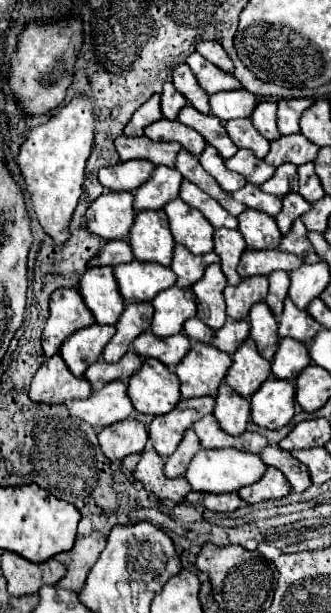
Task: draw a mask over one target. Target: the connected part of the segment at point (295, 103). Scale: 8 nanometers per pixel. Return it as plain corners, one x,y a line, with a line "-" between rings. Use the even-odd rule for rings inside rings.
280,99
278,101
278,129
282,135
298,133
298,121
304,109
308,109
314,99

